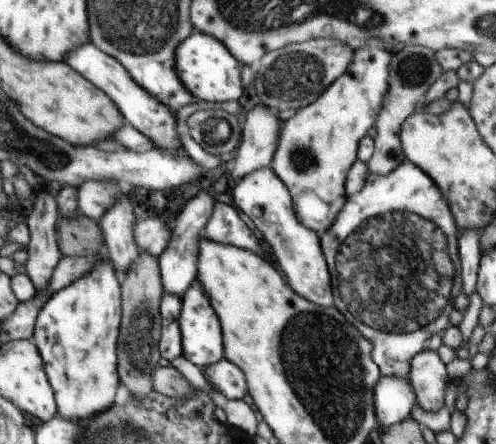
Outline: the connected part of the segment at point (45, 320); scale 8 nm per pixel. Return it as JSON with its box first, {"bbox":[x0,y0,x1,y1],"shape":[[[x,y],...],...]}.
{"bbox":[32,251,122,421],"shape":[[[104,251],[97,265],[82,278],[56,291],[39,310],[32,341],[38,347],[44,368],[55,394],[58,414],[67,421],[88,420],[94,414],[112,407],[119,386],[117,371],[117,342],[122,318],[120,277]]]}

